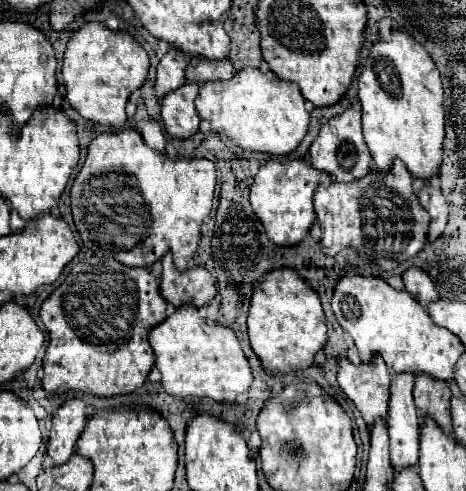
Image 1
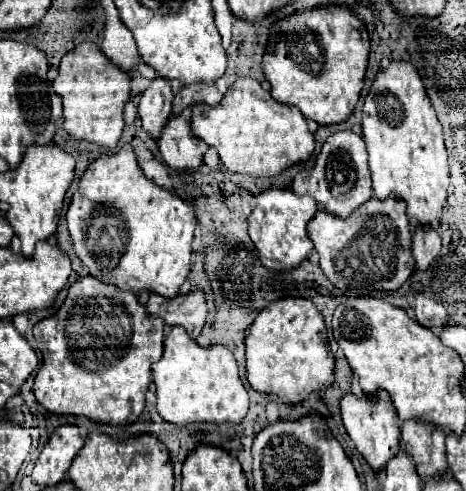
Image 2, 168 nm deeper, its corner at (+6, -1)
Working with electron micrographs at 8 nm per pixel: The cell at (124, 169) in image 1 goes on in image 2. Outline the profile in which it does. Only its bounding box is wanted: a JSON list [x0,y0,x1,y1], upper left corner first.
[66,144,196,300]

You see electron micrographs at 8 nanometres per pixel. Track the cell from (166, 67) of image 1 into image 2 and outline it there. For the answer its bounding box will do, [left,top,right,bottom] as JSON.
[138,78,172,140]

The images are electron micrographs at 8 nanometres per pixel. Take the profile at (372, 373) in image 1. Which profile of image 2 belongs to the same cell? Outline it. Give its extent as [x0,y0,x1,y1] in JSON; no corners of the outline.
[340,392,400,474]

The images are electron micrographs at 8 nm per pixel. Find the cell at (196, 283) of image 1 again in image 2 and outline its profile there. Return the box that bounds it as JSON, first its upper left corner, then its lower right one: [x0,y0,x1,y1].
[146,290,206,338]

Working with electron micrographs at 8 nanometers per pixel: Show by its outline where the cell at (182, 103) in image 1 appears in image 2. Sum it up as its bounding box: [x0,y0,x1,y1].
[158,110,206,172]

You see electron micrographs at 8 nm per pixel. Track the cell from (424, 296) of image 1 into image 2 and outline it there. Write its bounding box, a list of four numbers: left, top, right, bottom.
[414,294,448,328]

